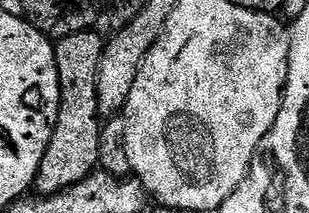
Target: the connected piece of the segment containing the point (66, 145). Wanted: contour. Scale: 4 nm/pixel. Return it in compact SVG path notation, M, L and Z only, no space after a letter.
M99 30L74 33L55 44L56 64L60 78L60 108L42 165L36 174L34 191L37 196L53 195L81 183L100 165L100 128L102 116L98 109L98 69L106 42Z

